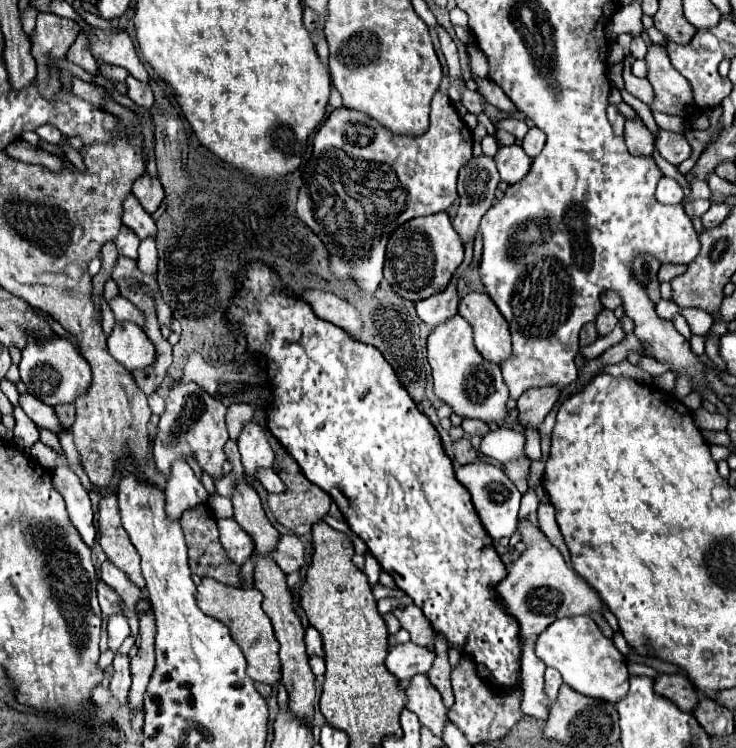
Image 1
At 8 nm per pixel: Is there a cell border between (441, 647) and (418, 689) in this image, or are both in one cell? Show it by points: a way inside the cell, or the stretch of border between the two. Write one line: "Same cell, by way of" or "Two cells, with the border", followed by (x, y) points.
Two cells, with the border (426, 674), (429, 682), (441, 694), (443, 704), (448, 709)

